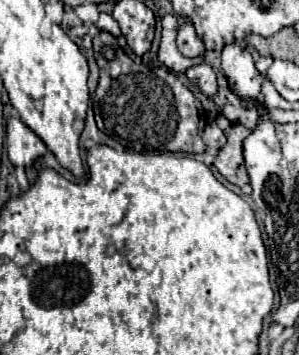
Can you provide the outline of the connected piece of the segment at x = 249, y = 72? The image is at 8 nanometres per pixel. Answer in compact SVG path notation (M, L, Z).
M227 44L223 48L221 70L235 96L239 96L243 102L253 98L257 100L257 108L263 108L263 94L261 94L263 80L259 78L261 74L253 64L251 54L243 46Z

